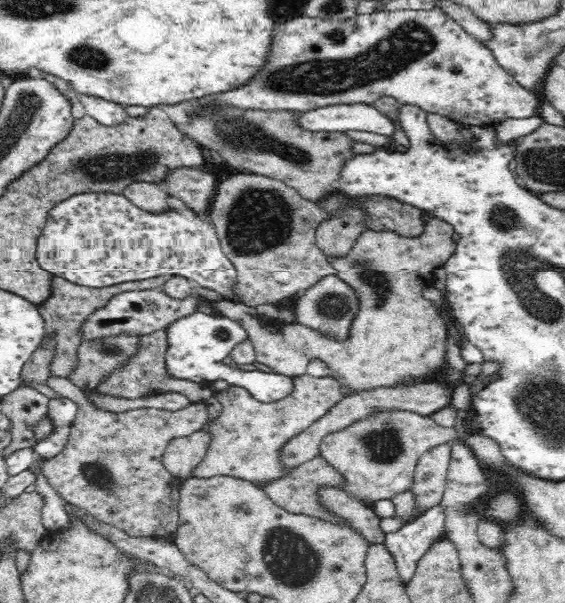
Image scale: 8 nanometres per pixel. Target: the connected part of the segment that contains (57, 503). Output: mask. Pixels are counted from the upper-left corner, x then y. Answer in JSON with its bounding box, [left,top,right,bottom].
[31,456,71,534]

